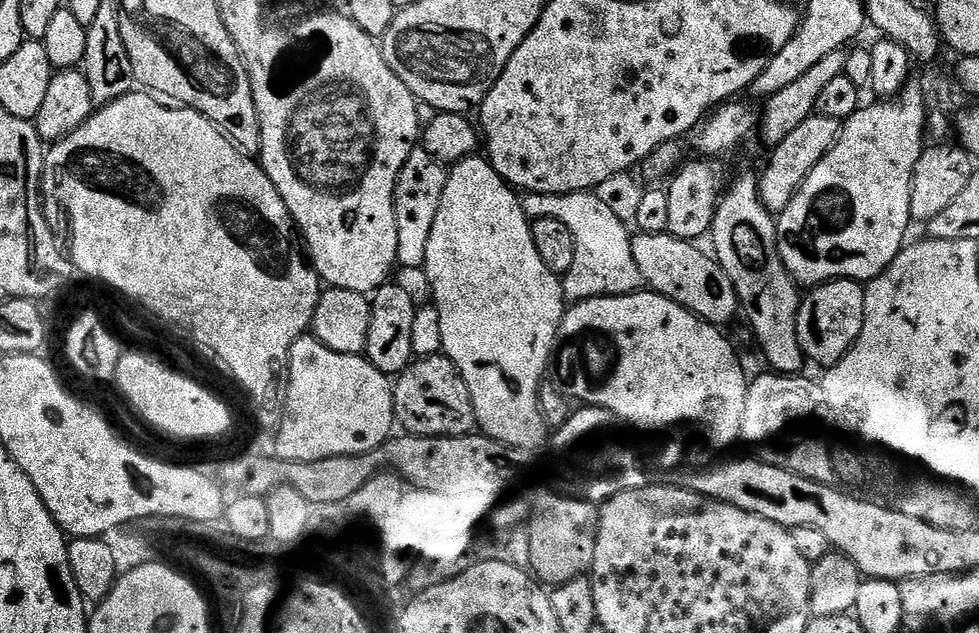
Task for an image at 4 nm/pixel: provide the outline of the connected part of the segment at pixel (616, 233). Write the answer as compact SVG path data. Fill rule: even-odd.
M595 191L570 192L562 196L540 194L535 200L540 210L560 217L574 234L574 266L562 276L564 295L569 301L585 300L593 294L630 292L641 287L638 262L634 262L632 249L633 233L628 232L629 225L620 220Z

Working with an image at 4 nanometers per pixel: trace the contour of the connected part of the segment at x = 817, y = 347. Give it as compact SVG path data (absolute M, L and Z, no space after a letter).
M832 279L817 284L801 299L798 338L809 361L821 360L824 366L842 359L862 334L865 285L852 279Z

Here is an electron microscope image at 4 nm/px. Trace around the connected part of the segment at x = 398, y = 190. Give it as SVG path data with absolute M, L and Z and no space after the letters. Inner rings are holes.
M423 146L412 149L400 171L395 186L395 222L398 233L396 259L401 267L418 266L421 268L424 265L430 230L433 229L442 191L445 190L445 184L448 181L447 173L447 169L435 160Z

